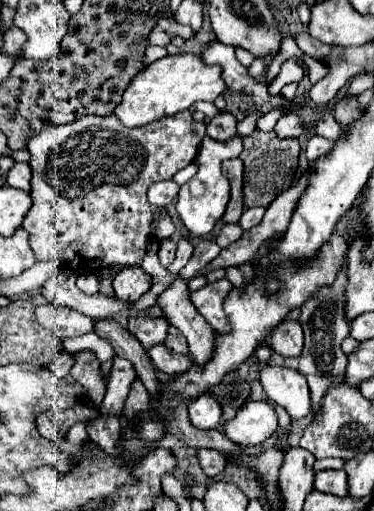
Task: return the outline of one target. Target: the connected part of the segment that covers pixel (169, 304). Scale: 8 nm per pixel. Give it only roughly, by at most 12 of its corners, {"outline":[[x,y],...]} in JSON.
{"outline":[[183,279],[157,305],[189,343],[199,365],[213,357],[215,331],[189,303]]}

